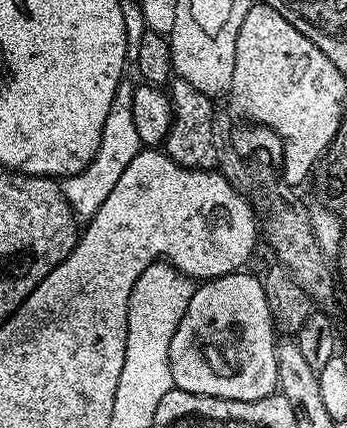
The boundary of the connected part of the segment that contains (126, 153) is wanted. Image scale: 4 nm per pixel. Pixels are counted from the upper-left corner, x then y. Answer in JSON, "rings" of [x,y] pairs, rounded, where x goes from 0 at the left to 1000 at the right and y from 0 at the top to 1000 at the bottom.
{"rings":[[[352,189],[340,199],[329,236],[317,245],[317,266],[305,271],[305,292],[294,292],[294,329],[282,339],[282,357],[271,357],[248,395],[182,421],[184,458],[222,505],[259,507],[282,488],[282,479],[294,479],[294,470],[317,460],[317,442],[340,432],[340,414],[352,414],[363,386],[375,386],[375,376],[386,376],[386,367],[409,348],[398,299],[386,292],[380,206],[383,196],[369,189]]]}

